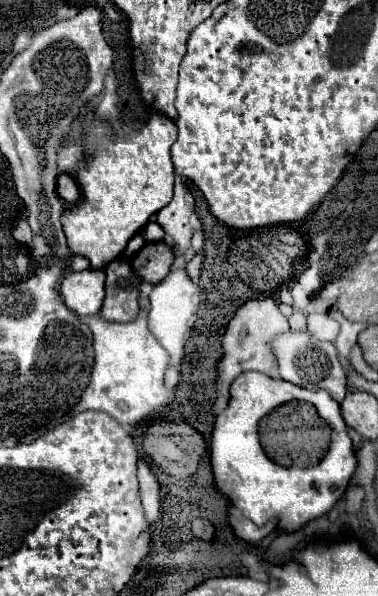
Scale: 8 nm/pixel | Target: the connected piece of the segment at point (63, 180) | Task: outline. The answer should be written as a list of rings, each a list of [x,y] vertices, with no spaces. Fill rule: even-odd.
[[[61,173],[57,177],[57,193],[61,195],[63,201],[77,201],[81,197],[81,191],[79,191],[75,179],[71,175],[65,175],[65,173]]]

